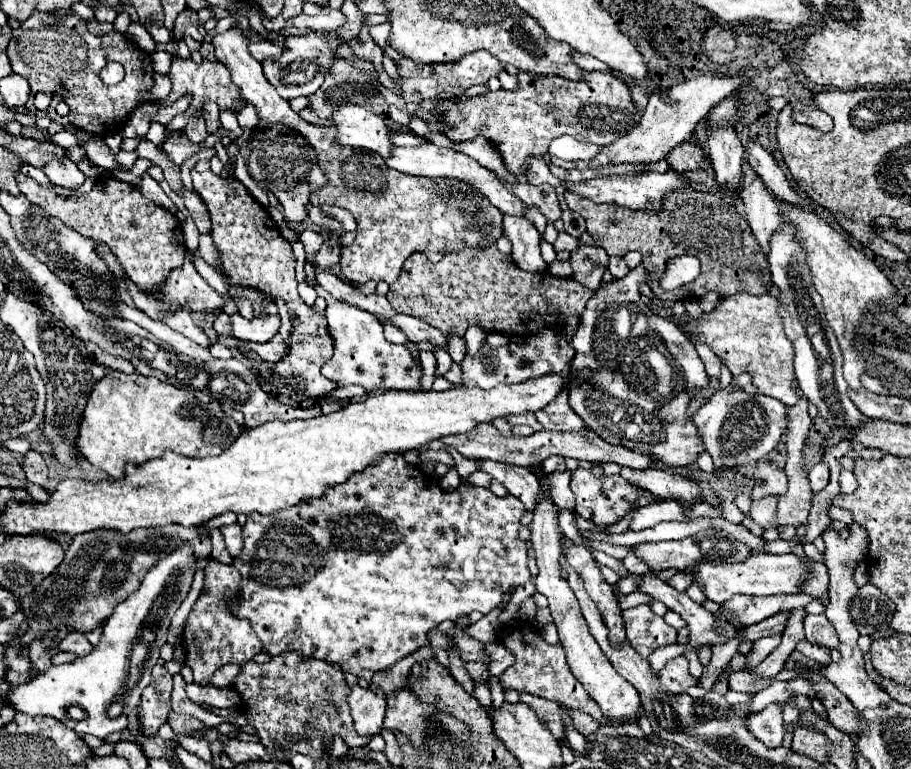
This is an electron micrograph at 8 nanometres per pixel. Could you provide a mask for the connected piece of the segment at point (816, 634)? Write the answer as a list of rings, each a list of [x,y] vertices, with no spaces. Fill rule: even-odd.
[[[807,614],[807,618],[805,618],[805,638],[811,644],[821,644],[821,646],[827,646],[827,648],[839,646],[837,632],[835,632],[835,628],[831,626],[831,622],[827,620],[825,614],[819,614],[819,616]]]

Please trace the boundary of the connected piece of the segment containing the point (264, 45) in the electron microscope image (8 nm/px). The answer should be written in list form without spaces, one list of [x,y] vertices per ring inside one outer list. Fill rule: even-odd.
[[[261,40],[261,42],[257,42],[257,44],[251,42],[251,54],[253,54],[255,60],[263,62],[263,60],[267,60],[267,58],[279,58],[279,54],[283,54],[283,50],[281,50],[279,46],[267,42],[267,40]]]

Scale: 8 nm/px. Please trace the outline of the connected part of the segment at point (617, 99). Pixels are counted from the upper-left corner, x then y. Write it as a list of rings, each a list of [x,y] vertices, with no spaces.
[[[519,72],[519,88],[515,92],[497,90],[497,92],[487,92],[483,96],[473,96],[465,102],[439,100],[435,104],[435,100],[427,100],[427,102],[421,102],[421,108],[423,112],[419,116],[423,120],[427,118],[439,120],[437,112],[445,112],[445,120],[439,120],[439,122],[443,124],[443,134],[451,140],[465,142],[465,140],[473,140],[475,136],[483,136],[489,142],[493,142],[503,158],[505,168],[515,176],[521,176],[527,172],[527,158],[531,156],[543,158],[549,144],[561,134],[569,134],[581,142],[593,142],[597,146],[607,146],[627,136],[629,130],[637,126],[641,120],[641,110],[635,108],[629,88],[623,82],[619,82],[619,78],[615,78],[613,74],[601,74],[601,72],[587,72],[587,78],[583,78],[583,82],[567,80],[561,76],[535,76],[533,78],[531,72]]]

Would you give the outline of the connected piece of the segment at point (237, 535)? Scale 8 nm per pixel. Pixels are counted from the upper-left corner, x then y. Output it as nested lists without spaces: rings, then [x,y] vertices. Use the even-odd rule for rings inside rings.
[[[231,524],[231,526],[221,526],[221,534],[225,538],[227,550],[229,554],[235,558],[241,554],[241,546],[243,546],[243,536],[241,536],[241,526],[239,524]]]

